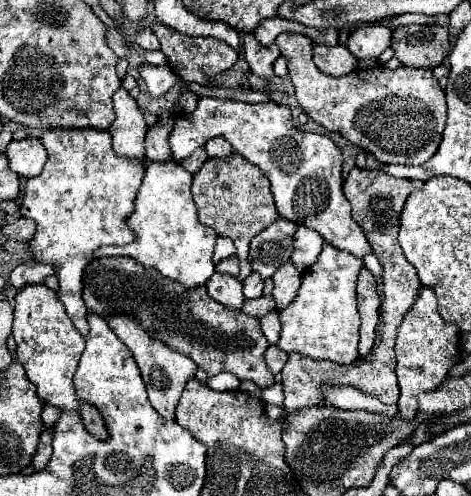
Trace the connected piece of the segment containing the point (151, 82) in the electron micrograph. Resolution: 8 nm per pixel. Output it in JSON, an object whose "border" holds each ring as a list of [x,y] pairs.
{"border":[[[145,64],[142,65],[142,68],[138,68],[138,72],[140,72],[140,76],[144,78],[144,82],[146,82],[146,86],[148,86],[148,92],[150,92],[152,96],[162,96],[162,94],[168,92],[172,86],[180,86],[180,84],[182,84],[180,76],[176,76],[176,74],[170,70],[168,64],[158,66],[158,68]]]}

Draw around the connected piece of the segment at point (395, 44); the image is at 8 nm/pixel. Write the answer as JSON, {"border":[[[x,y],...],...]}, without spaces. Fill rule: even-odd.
{"border":[[[410,24],[392,30],[392,50],[404,66],[436,68],[450,54],[448,30],[432,24]]]}

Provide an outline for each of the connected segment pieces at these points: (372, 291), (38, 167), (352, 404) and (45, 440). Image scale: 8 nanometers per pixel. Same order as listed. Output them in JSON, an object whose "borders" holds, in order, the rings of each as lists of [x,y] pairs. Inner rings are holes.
{"borders":[[[[362,268],[358,274],[358,312],[362,318],[360,326],[360,342],[358,342],[358,352],[360,356],[366,356],[376,338],[376,326],[378,326],[378,308],[380,308],[380,296],[376,292],[376,278],[372,276],[370,270]]],[[[38,138],[12,140],[6,148],[6,156],[10,160],[12,172],[26,178],[38,176],[46,162],[46,150]]],[[[322,386],[322,394],[328,404],[340,410],[366,410],[386,416],[395,416],[398,413],[397,404],[382,404],[378,398],[360,392],[354,386]]],[[[46,428],[46,432],[42,432],[42,436],[40,436],[38,450],[36,450],[36,454],[34,454],[32,462],[30,462],[30,466],[32,466],[34,470],[46,468],[46,464],[48,464],[48,460],[50,460],[50,456],[52,456],[52,432],[54,432],[52,428]]]]}

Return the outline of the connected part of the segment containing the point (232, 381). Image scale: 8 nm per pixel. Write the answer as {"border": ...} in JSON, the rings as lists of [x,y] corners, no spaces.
{"border":[[[218,374],[218,376],[208,378],[208,386],[212,390],[226,392],[226,390],[236,390],[240,386],[240,380],[236,376],[232,376],[232,374]]]}

